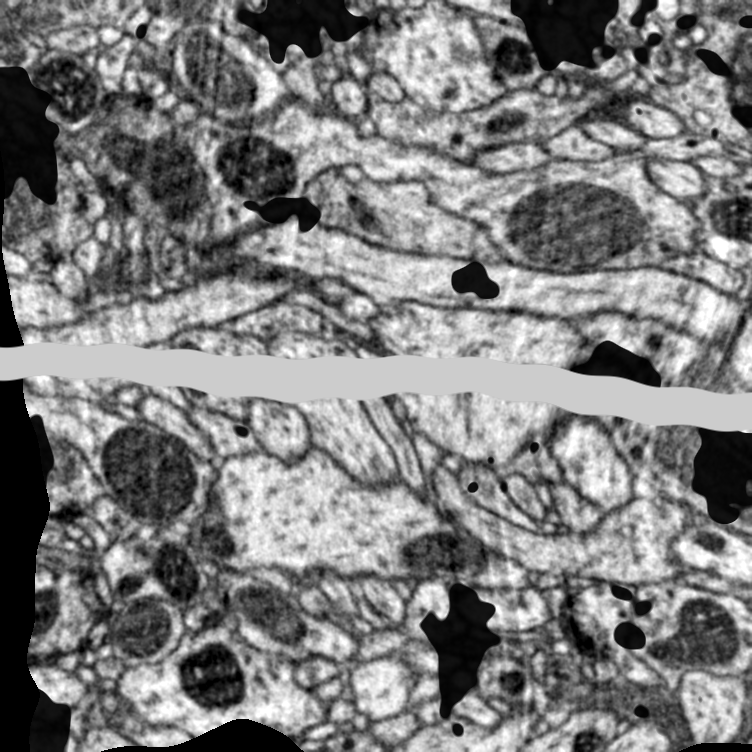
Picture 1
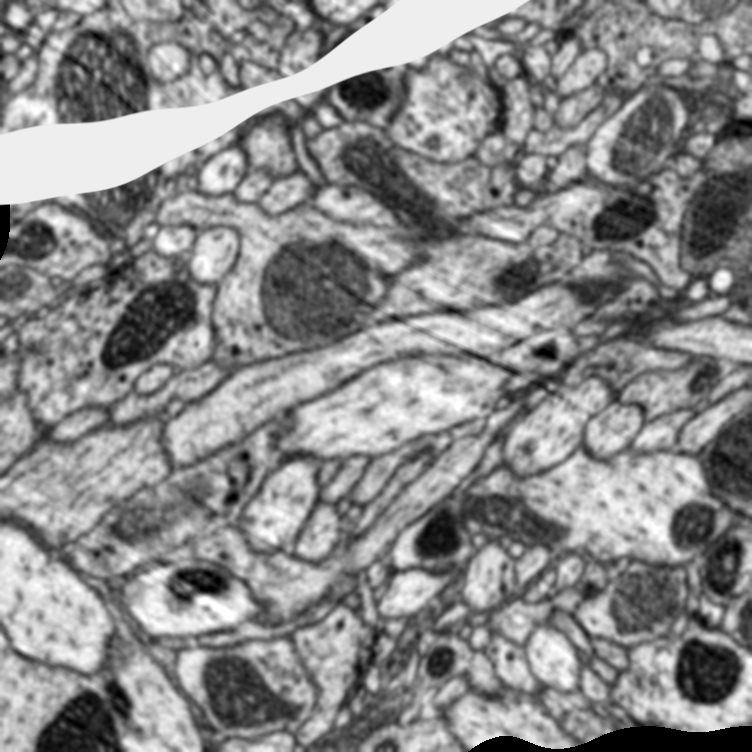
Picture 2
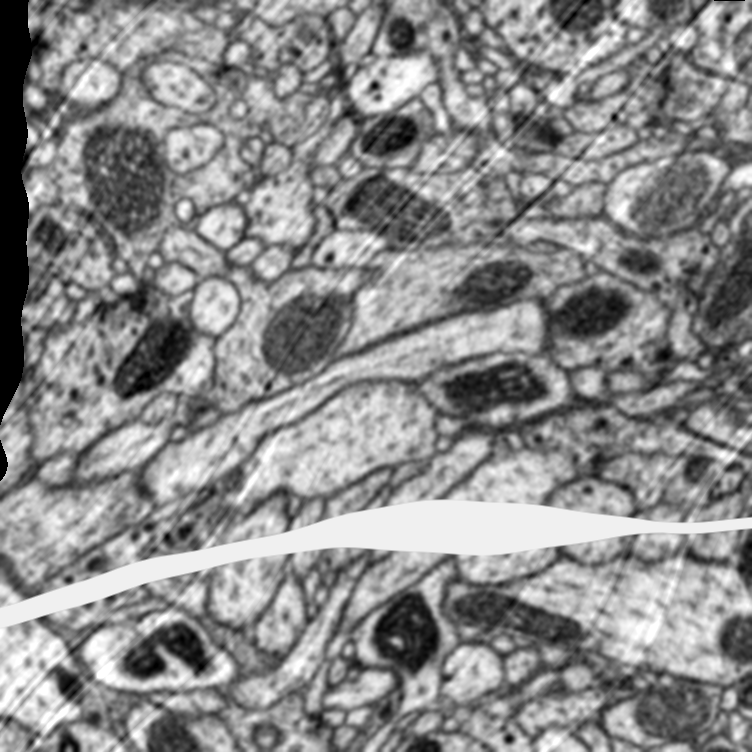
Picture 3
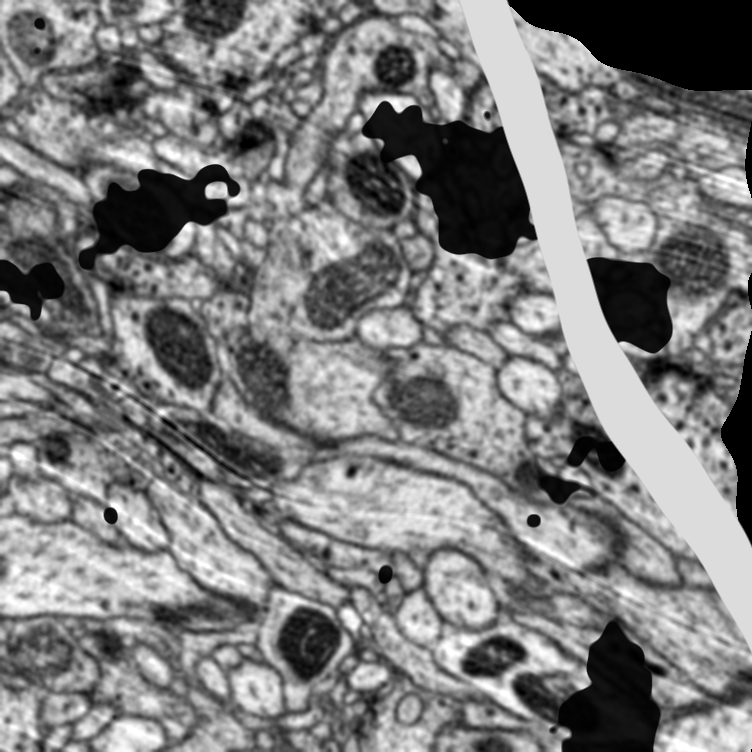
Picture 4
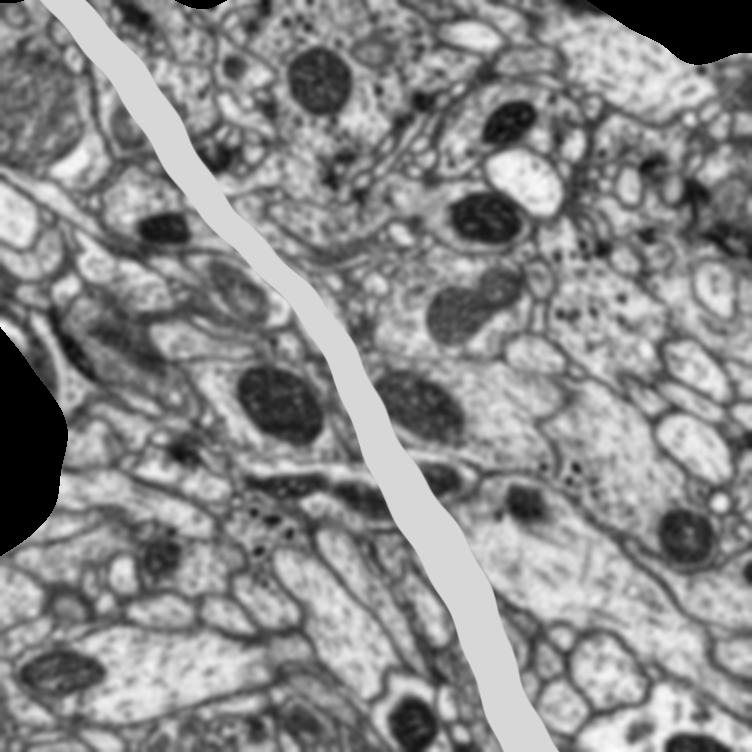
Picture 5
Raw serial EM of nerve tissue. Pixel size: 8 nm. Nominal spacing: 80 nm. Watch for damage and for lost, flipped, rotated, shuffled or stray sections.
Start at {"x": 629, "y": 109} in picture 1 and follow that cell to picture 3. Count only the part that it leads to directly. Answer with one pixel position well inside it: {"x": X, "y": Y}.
{"x": 225, "y": 228}

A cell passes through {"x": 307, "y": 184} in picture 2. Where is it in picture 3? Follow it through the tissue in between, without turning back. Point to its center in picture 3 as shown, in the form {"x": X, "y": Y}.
{"x": 276, "y": 262}

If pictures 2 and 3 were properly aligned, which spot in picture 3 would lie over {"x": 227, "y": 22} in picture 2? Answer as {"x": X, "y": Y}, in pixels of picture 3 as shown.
{"x": 262, "y": 108}

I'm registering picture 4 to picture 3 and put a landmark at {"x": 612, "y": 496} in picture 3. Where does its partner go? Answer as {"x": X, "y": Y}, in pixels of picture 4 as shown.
{"x": 116, "y": 488}

